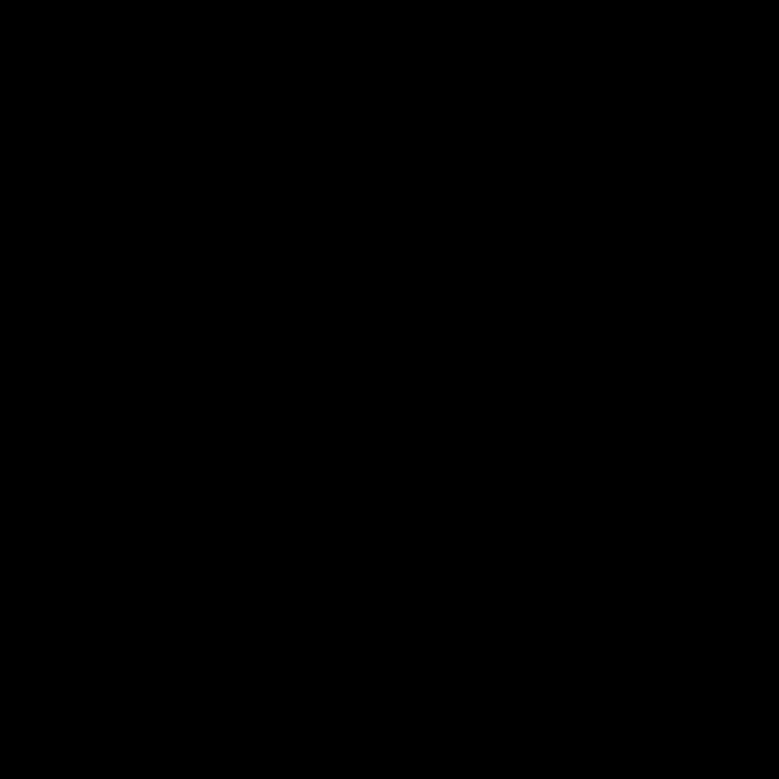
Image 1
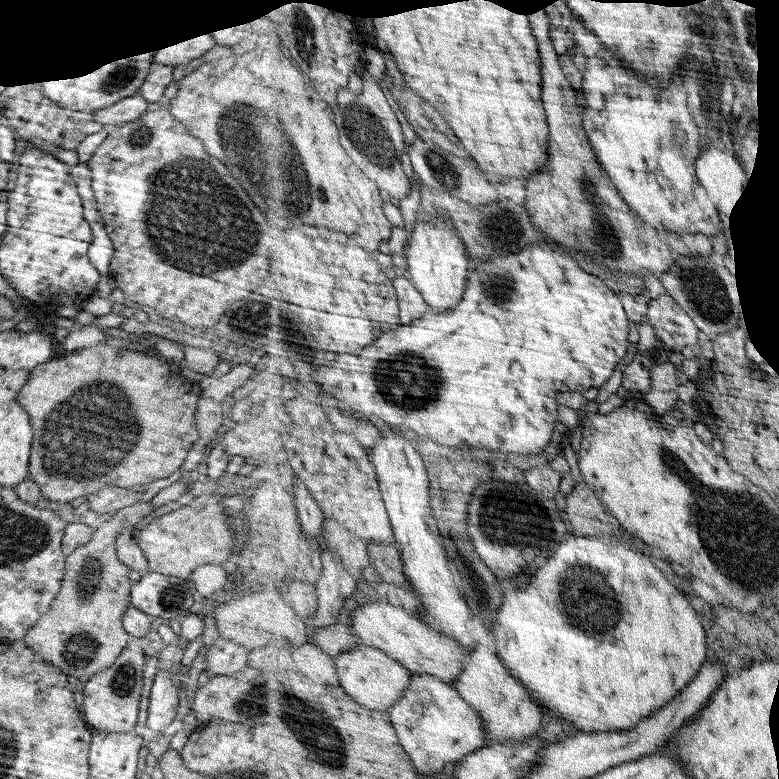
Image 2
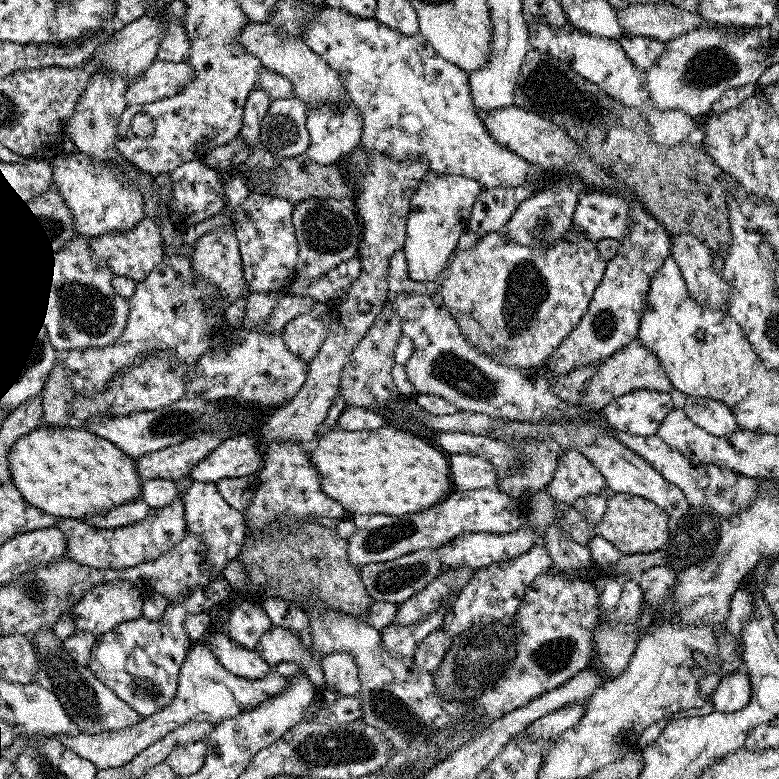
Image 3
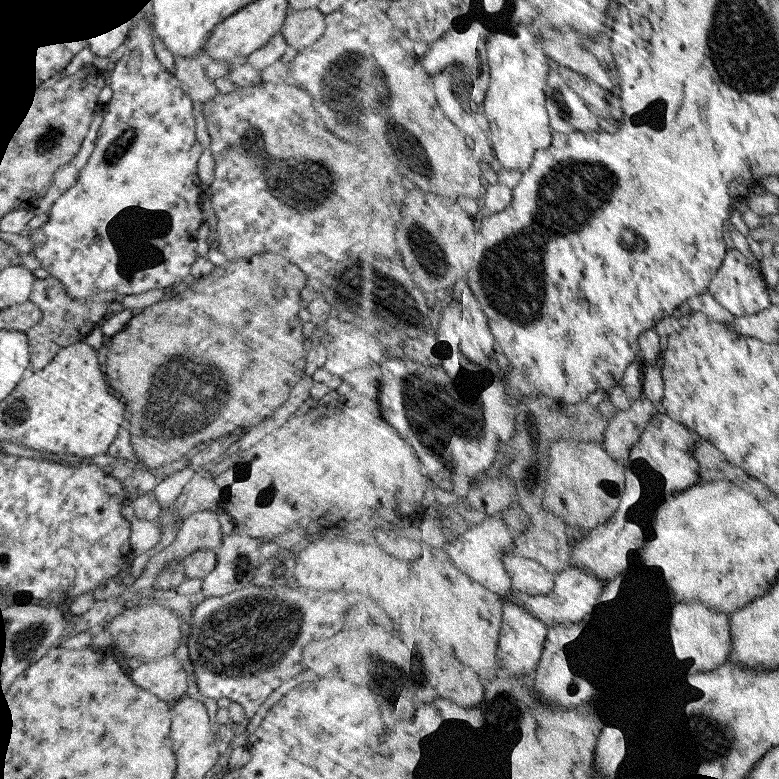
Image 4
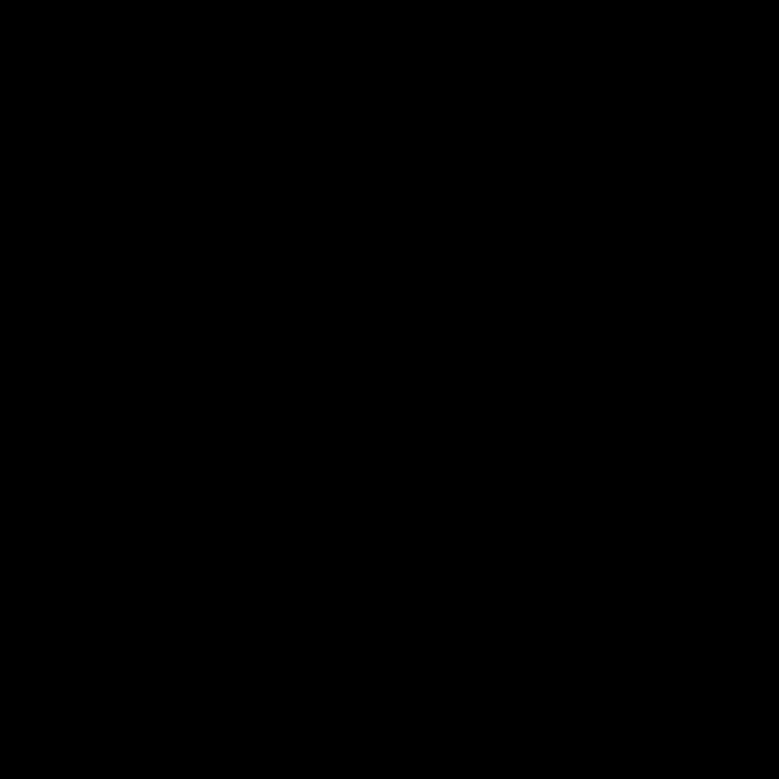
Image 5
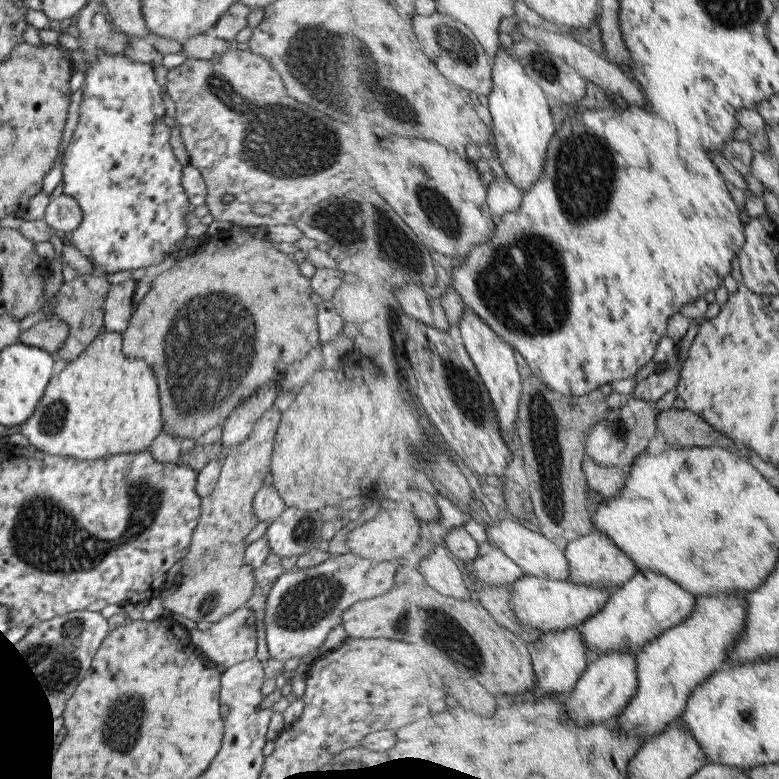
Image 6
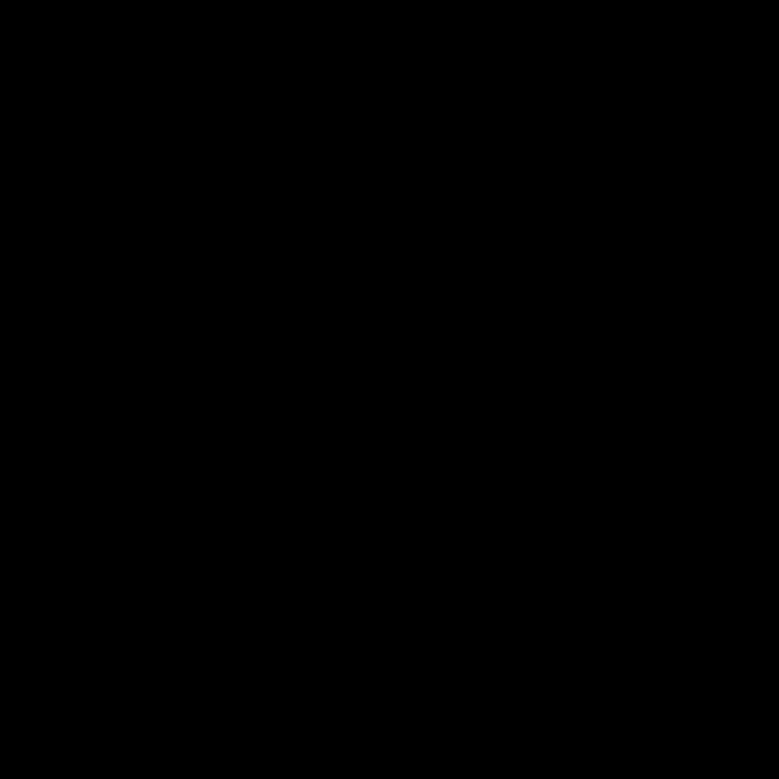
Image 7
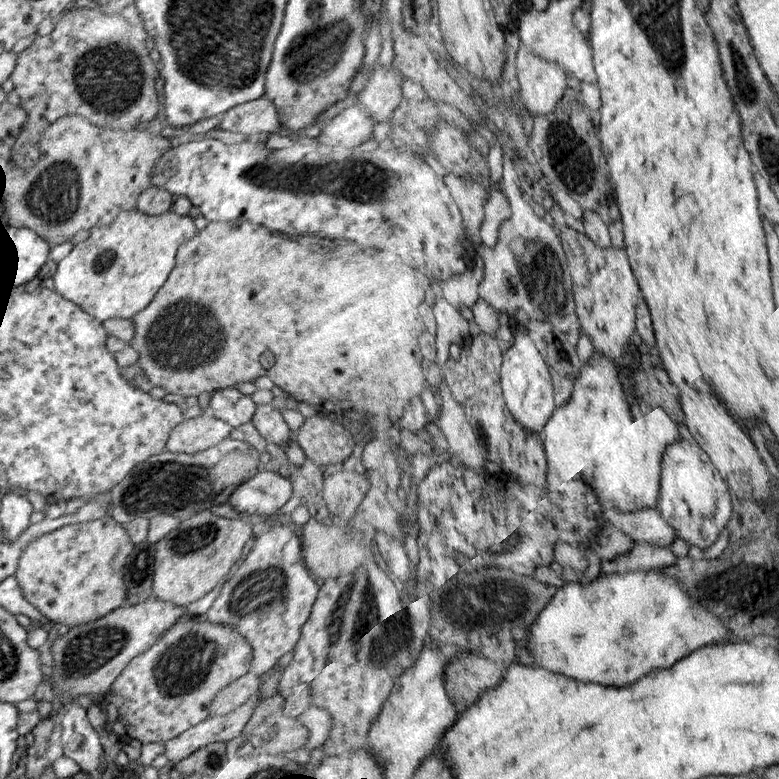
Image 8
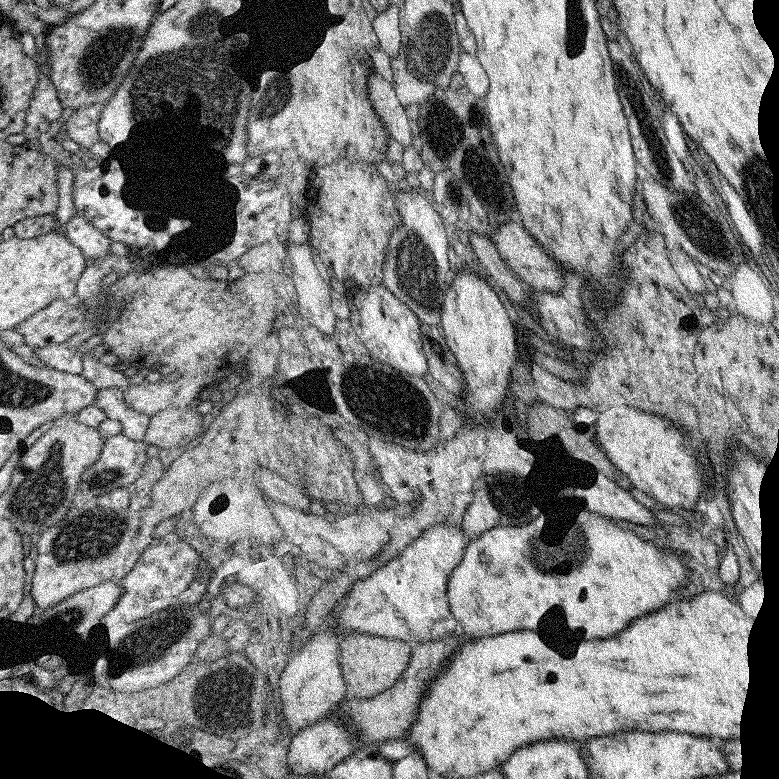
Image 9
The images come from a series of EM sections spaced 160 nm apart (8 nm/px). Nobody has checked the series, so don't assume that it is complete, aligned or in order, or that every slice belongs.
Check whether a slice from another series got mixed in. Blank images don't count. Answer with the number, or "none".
3

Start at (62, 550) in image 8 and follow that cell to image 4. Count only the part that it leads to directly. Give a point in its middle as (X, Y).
(73, 743)

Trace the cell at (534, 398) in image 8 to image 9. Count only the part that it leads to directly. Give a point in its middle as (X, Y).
(388, 328)

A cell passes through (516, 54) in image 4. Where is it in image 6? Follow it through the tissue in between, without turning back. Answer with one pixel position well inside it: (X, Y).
(524, 125)

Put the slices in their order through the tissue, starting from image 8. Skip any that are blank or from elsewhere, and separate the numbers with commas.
8, 9, 2, 6, 4

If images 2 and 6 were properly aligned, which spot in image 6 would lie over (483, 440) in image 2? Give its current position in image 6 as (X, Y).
(592, 371)

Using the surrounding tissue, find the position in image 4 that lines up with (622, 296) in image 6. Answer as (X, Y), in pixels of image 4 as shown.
(603, 315)

